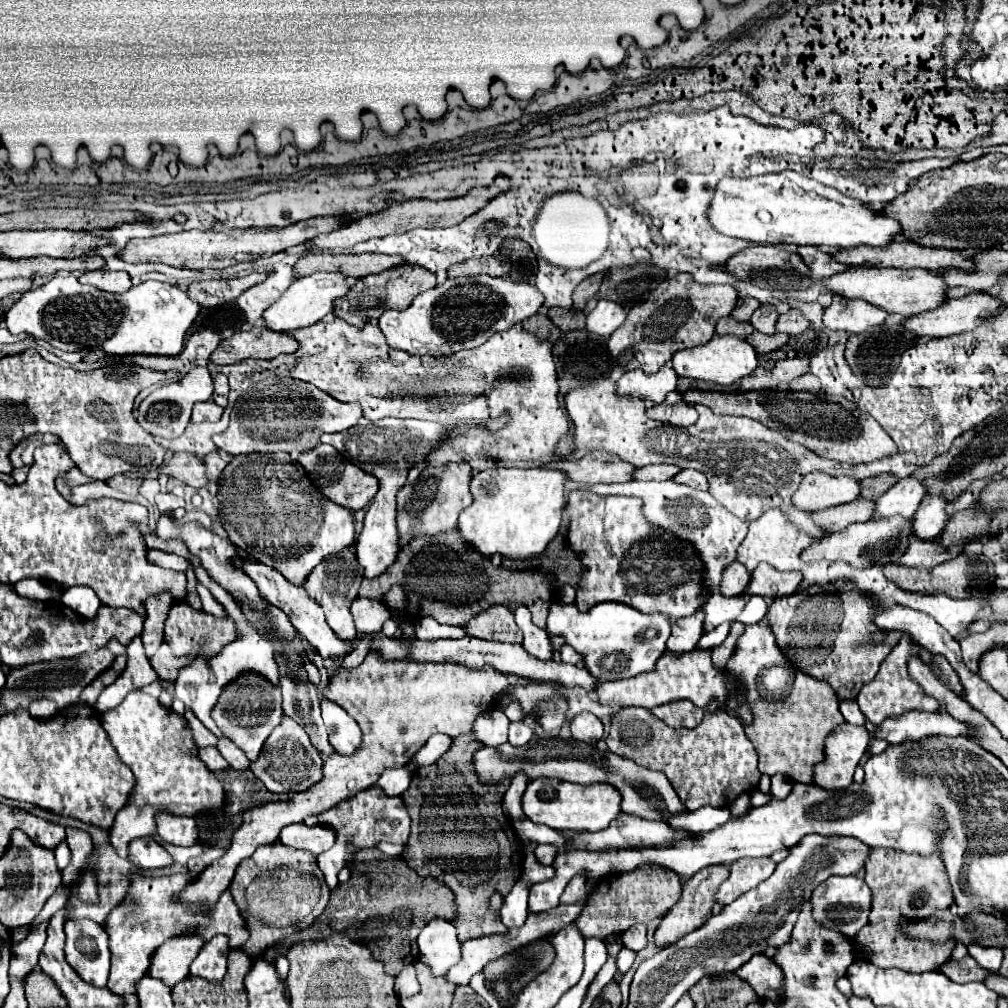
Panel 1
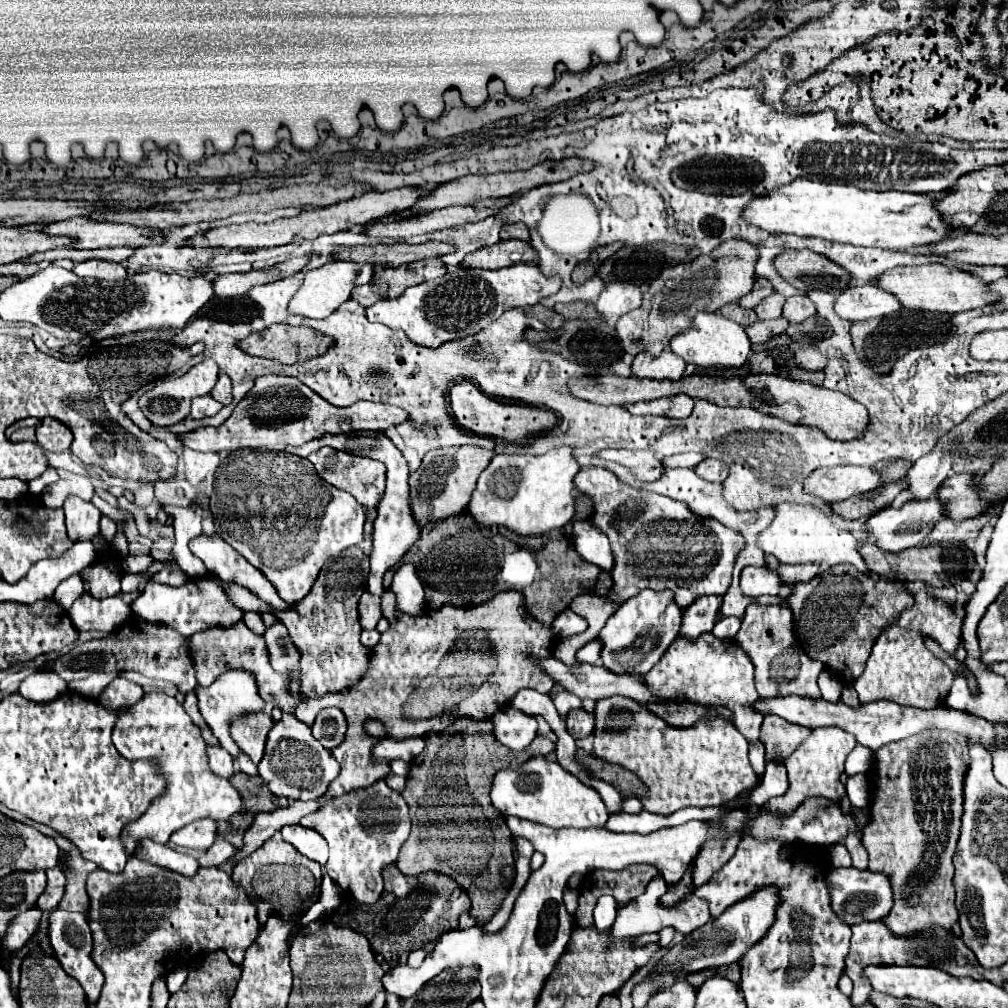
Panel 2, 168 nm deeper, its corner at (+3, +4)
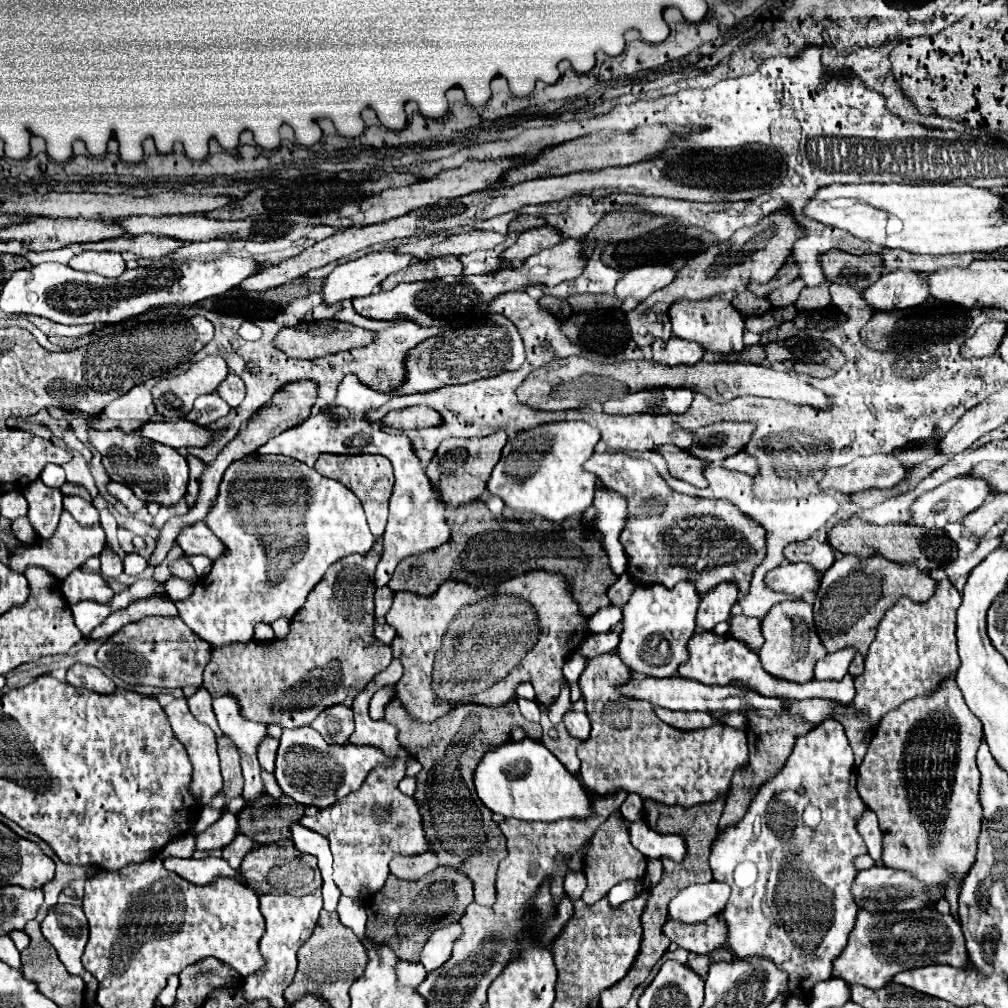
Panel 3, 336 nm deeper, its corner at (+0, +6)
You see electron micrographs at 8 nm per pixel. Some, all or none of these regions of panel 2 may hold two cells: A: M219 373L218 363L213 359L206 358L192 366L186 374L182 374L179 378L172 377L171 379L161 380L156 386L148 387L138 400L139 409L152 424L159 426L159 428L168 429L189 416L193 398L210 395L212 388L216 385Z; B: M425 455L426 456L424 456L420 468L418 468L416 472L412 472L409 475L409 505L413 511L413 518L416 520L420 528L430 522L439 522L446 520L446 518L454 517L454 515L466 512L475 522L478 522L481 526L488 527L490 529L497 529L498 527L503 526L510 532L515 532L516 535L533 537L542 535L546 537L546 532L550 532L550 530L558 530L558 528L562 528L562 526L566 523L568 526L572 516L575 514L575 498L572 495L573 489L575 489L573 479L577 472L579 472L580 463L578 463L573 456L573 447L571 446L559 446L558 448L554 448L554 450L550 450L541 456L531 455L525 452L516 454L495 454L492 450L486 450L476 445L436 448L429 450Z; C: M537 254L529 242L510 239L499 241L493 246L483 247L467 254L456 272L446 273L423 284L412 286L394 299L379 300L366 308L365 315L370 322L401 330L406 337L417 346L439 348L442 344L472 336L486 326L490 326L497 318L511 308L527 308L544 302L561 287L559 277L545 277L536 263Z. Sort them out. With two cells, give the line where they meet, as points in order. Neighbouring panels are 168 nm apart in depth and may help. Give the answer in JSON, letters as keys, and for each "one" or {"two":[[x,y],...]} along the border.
{"A":"one","B":{"two":[[495,454],[479,474],[466,504],[466,511]]},"C":{"two":[[535,262],[519,262],[492,270],[461,267]]}}

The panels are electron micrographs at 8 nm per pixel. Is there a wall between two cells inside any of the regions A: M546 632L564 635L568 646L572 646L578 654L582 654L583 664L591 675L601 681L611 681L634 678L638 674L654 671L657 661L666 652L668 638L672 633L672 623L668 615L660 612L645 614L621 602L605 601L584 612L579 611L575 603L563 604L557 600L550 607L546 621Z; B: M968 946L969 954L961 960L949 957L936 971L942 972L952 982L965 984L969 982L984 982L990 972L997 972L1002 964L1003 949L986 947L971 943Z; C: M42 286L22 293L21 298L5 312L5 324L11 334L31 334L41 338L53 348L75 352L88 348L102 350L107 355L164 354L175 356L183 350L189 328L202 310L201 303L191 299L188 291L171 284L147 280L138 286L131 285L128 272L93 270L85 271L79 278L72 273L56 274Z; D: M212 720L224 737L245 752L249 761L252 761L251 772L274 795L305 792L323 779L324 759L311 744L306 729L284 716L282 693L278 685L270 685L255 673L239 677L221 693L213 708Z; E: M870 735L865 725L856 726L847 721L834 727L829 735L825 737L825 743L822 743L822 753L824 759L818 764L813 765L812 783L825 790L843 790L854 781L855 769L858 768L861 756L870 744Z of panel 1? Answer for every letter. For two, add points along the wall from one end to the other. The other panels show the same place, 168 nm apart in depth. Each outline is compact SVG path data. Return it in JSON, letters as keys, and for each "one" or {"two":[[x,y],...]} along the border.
{"A":"one","B":{"two":[[969,953],[980,965],[991,971]]},"C":{"two":[[77,279],[83,283],[92,284],[100,289],[111,292],[122,292],[132,287]]},"D":{"two":[[284,716],[265,739],[259,755],[252,761]]},"E":"one"}

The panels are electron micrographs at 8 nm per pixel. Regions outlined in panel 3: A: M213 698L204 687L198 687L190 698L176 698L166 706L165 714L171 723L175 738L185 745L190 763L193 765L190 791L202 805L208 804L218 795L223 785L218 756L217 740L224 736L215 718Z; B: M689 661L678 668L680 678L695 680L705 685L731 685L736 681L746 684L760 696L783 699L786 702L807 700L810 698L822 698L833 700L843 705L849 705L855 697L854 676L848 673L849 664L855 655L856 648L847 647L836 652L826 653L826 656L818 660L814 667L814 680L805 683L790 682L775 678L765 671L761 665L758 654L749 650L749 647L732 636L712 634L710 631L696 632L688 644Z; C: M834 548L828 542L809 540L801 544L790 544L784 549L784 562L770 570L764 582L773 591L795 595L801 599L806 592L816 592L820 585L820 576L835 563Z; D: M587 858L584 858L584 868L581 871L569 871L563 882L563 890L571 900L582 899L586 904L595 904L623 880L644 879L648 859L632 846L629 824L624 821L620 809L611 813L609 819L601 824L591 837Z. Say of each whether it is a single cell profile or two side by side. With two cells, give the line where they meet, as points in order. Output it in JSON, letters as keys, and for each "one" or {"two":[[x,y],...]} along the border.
{"A":{"two":[[186,699],[186,706],[190,713],[197,720],[204,723],[217,739]]},"B":{"two":[[847,672],[837,680],[814,680]]},"C":{"two":[[784,561],[807,561],[821,574]]},"D":{"two":[[582,870],[586,881],[586,886],[581,895],[582,898]]}}

